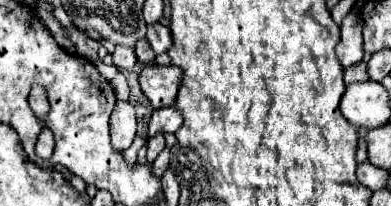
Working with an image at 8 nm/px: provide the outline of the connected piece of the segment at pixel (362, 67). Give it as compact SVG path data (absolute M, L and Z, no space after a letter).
M366 62L354 64L354 66L350 66L350 68L344 70L344 82L346 82L346 84L350 84L350 82L360 82L360 80L368 80Z

